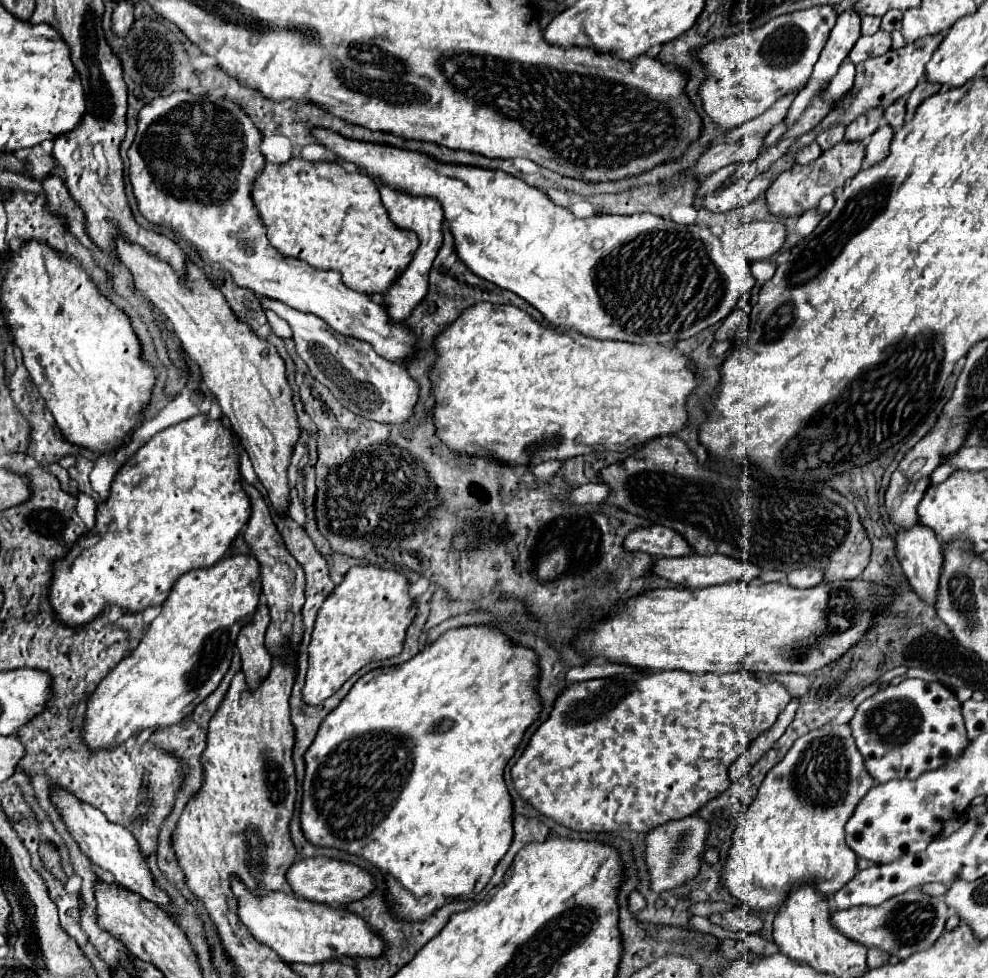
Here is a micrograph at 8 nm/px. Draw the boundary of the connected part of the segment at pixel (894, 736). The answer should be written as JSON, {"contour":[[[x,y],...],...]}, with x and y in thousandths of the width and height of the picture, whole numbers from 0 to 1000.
{"contour":[[[912,694],[876,715],[861,735],[861,745],[886,799],[926,797],[934,788],[952,784],[981,760],[975,747],[973,719],[967,709],[952,698],[934,694]]]}

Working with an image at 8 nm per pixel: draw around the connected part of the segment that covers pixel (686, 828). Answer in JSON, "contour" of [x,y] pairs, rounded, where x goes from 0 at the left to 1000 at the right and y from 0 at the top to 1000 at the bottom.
{"contour":[[[705,833],[673,842],[671,846],[659,848],[655,852],[655,868],[653,868],[653,880],[659,895],[659,909],[669,913],[681,907],[687,907],[695,899],[703,897],[707,893],[707,880],[714,872],[714,856],[718,852],[718,842],[712,839]]]}

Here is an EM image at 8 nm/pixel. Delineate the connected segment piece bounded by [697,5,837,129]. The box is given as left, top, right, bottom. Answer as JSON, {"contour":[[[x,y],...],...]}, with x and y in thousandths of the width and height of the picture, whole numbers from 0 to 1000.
{"contour":[[[821,7],[784,17],[758,34],[720,42],[707,50],[705,60],[716,71],[716,83],[707,93],[716,118],[726,128],[742,132],[776,113],[793,97],[811,91],[821,79],[823,66],[829,60],[845,21],[845,7]]]}

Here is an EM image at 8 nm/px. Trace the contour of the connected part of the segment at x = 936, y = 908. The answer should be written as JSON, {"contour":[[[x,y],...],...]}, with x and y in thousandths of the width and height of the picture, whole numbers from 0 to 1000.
{"contour":[[[924,909],[888,927],[861,927],[857,931],[843,931],[843,946],[853,956],[876,968],[890,968],[900,976],[918,981],[922,974],[936,972],[950,960],[950,956],[956,952],[959,938],[961,934],[954,917],[942,917],[930,909]]]}

